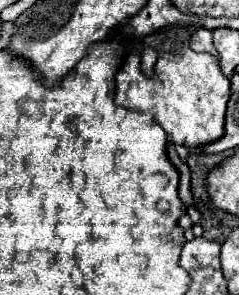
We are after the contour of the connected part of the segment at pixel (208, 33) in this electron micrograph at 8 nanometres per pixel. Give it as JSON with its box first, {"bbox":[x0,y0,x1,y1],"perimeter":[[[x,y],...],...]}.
{"bbox":[192,28,218,58],"perimeter":[[[198,28],[192,34],[192,46],[196,48],[196,52],[208,52],[214,58],[218,58],[218,52],[216,52],[216,48],[212,44],[212,30],[208,30],[208,28]]]}

